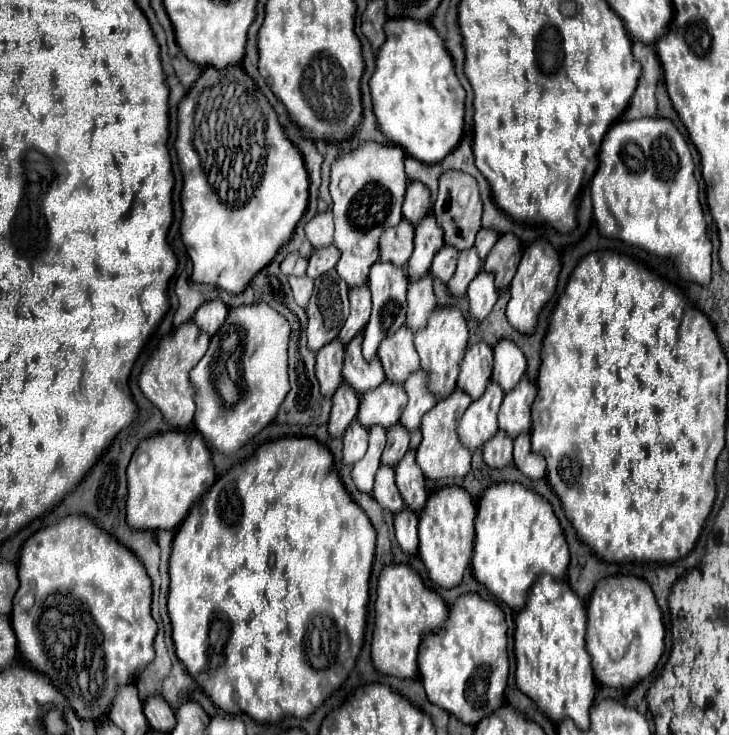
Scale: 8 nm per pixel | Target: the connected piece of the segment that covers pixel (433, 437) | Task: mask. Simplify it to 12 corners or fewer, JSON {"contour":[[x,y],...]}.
{"contour":[[454,390],[422,418],[416,462],[430,480],[464,478],[470,450],[458,420],[472,398]]}

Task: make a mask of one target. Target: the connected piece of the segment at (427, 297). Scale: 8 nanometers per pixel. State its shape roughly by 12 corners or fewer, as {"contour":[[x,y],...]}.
{"contour":[[432,276],[408,286],[406,326],[418,332],[438,306]]}

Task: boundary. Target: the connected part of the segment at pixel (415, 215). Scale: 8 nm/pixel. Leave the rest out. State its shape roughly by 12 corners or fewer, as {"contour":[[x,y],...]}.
{"contour":[[410,182],[402,206],[404,218],[418,224],[430,210],[428,188]]}

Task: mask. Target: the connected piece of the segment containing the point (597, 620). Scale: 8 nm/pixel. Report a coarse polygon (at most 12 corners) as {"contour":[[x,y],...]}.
{"contour":[[636,576],[596,584],[586,646],[600,684],[632,688],[664,652]]}

